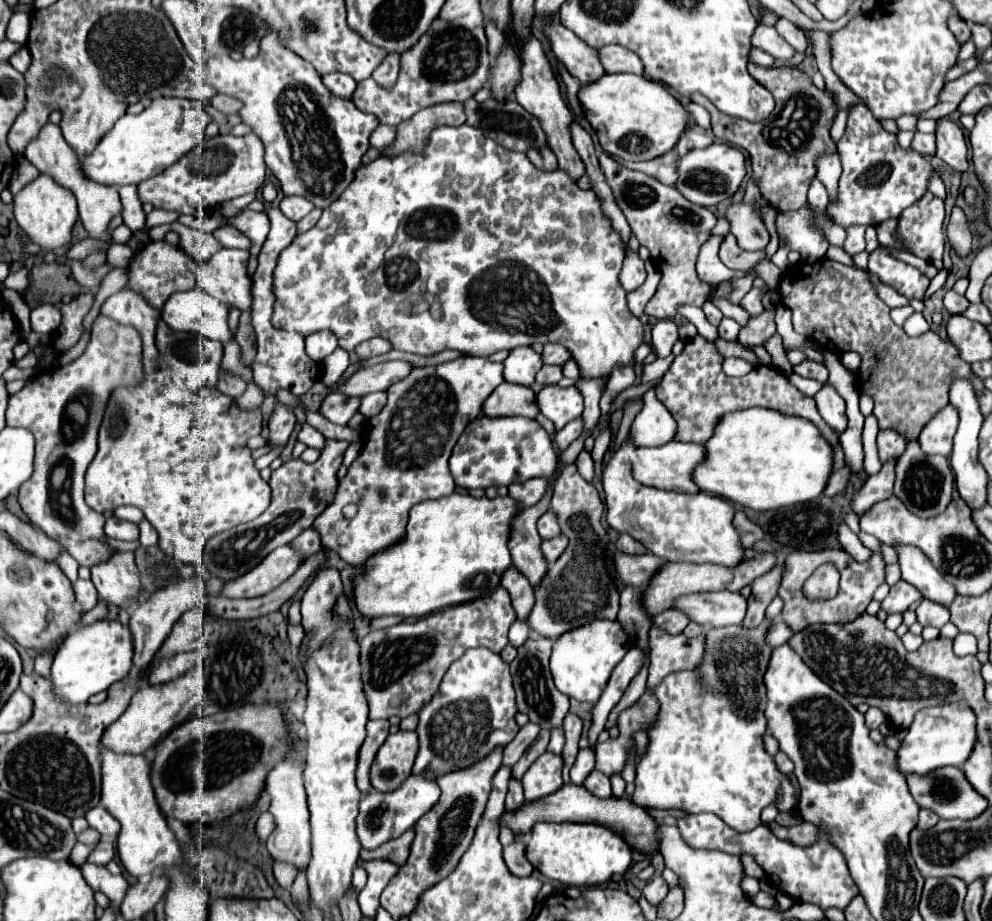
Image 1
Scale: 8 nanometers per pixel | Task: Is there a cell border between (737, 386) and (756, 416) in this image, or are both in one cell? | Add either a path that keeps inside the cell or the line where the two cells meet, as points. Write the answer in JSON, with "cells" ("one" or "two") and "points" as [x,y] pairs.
{"cells":"two","points":[[708,442],[724,414],[749,410],[751,407],[764,407],[765,409],[783,413],[783,415],[802,417],[811,423]]}

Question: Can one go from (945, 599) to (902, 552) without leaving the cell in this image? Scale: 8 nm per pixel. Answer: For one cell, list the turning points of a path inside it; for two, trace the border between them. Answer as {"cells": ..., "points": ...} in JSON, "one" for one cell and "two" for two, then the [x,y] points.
{"cells":"one","points":[[932,584]]}

